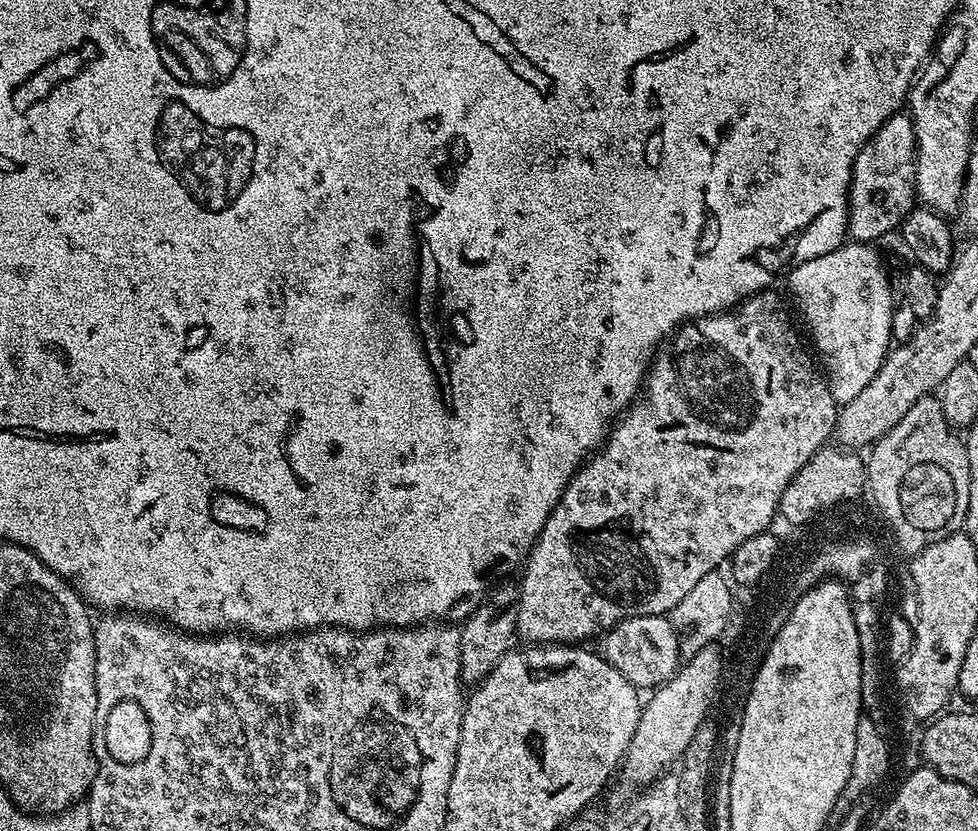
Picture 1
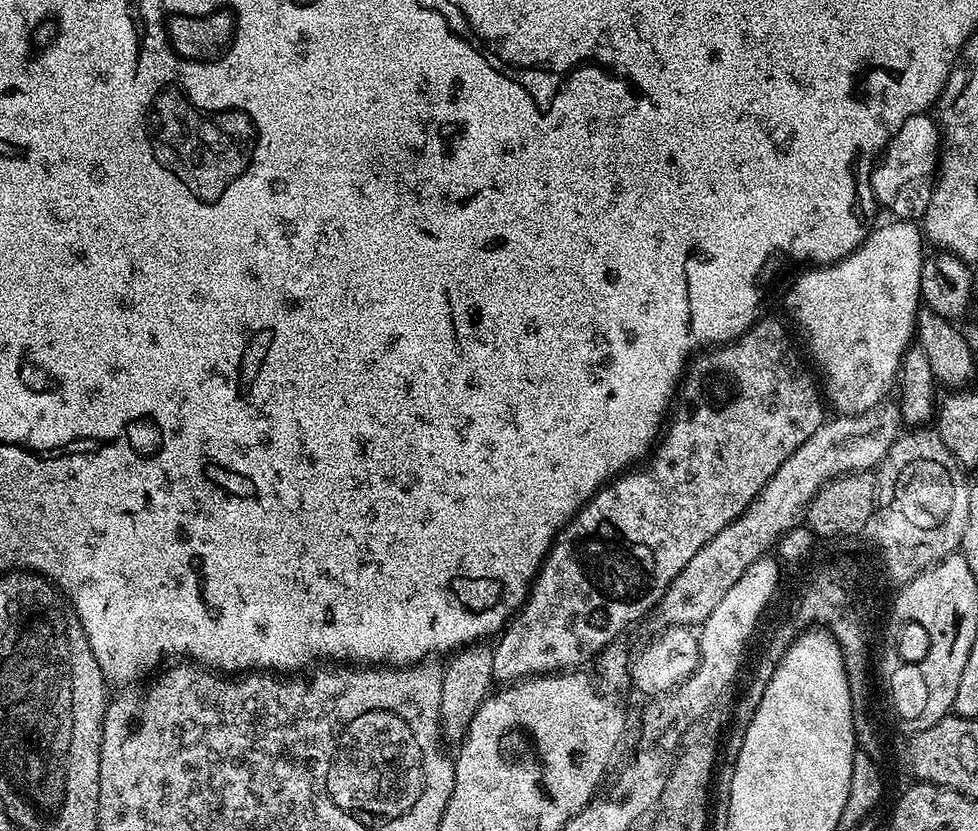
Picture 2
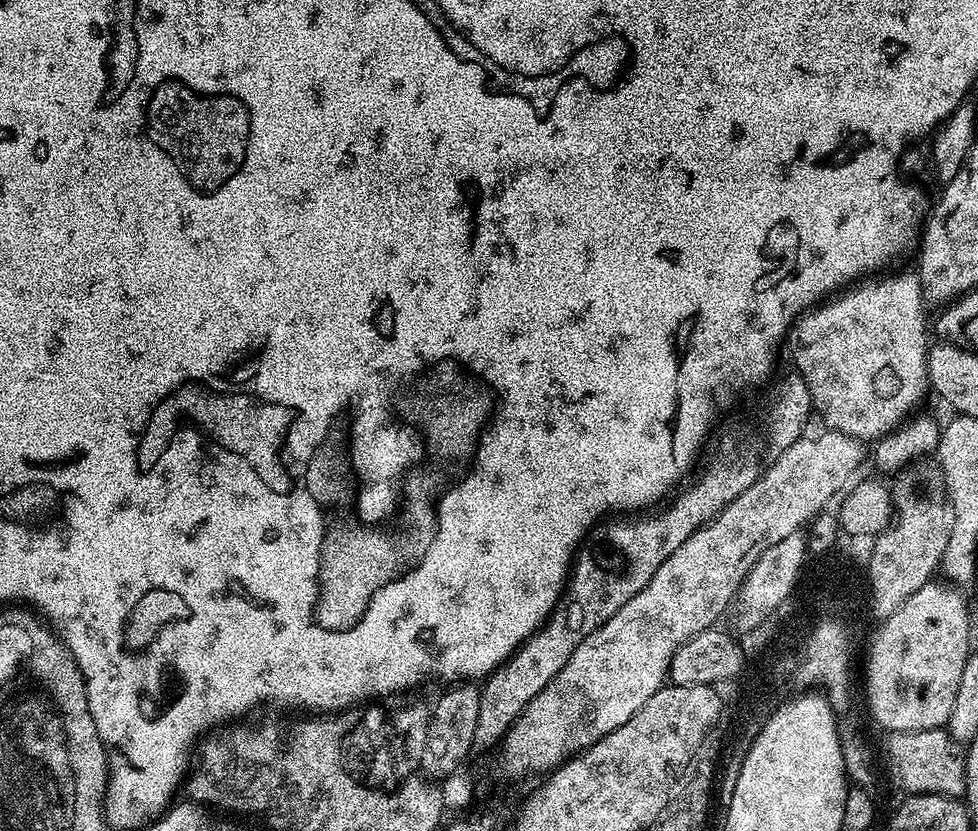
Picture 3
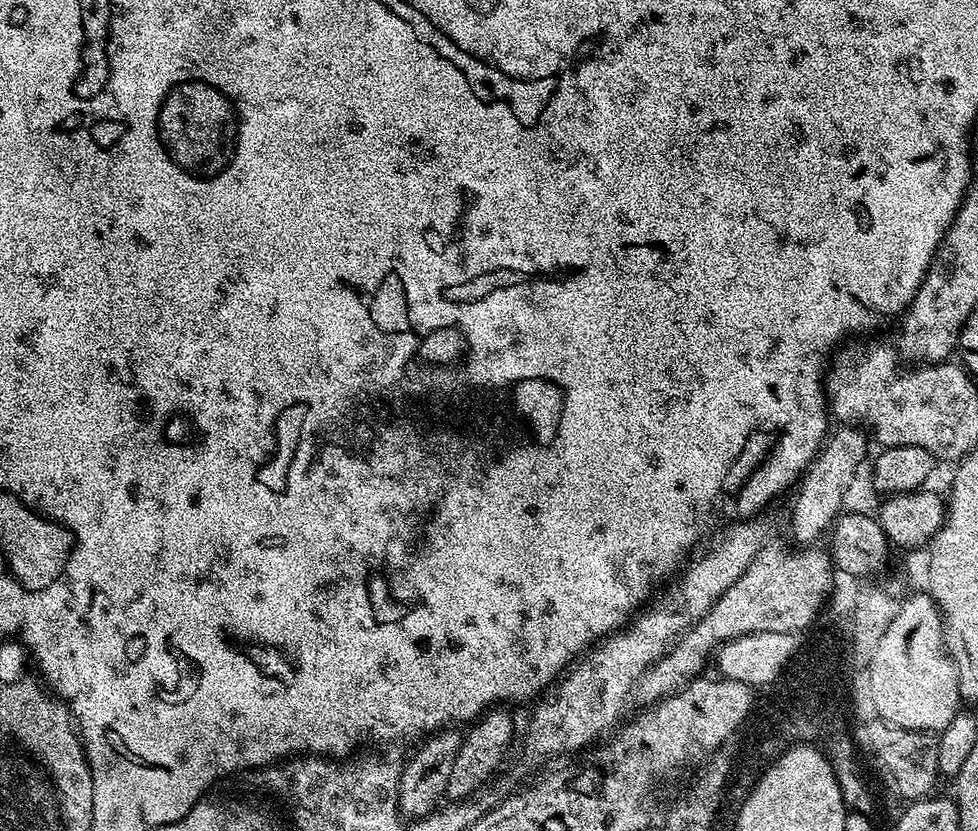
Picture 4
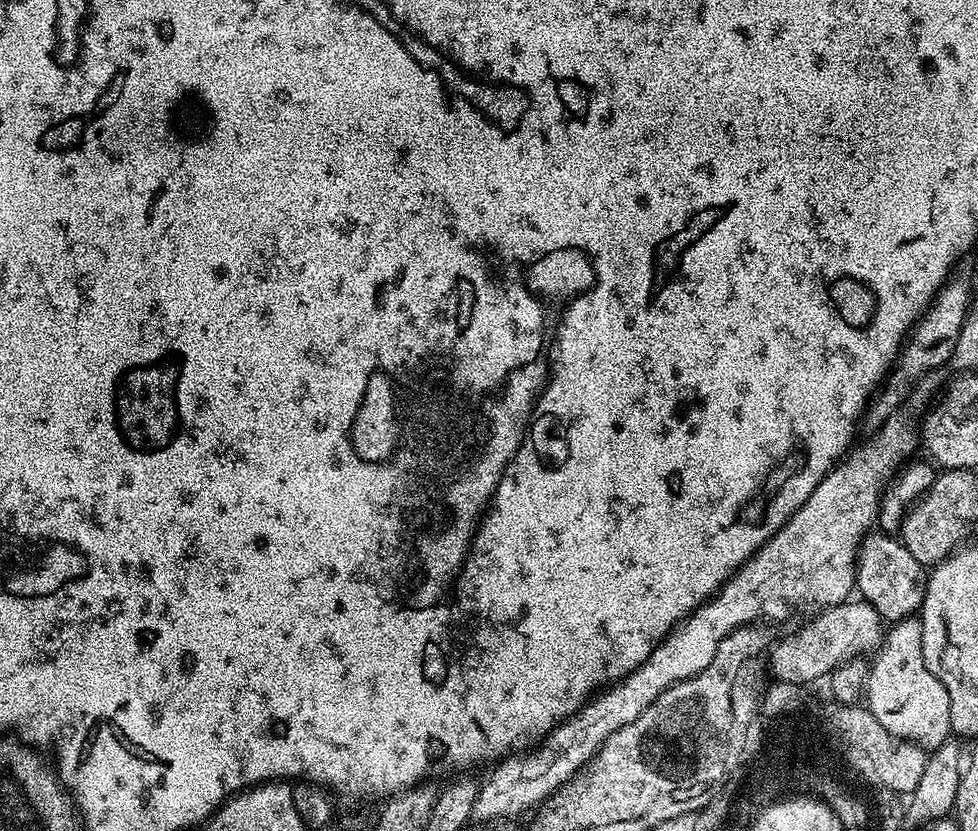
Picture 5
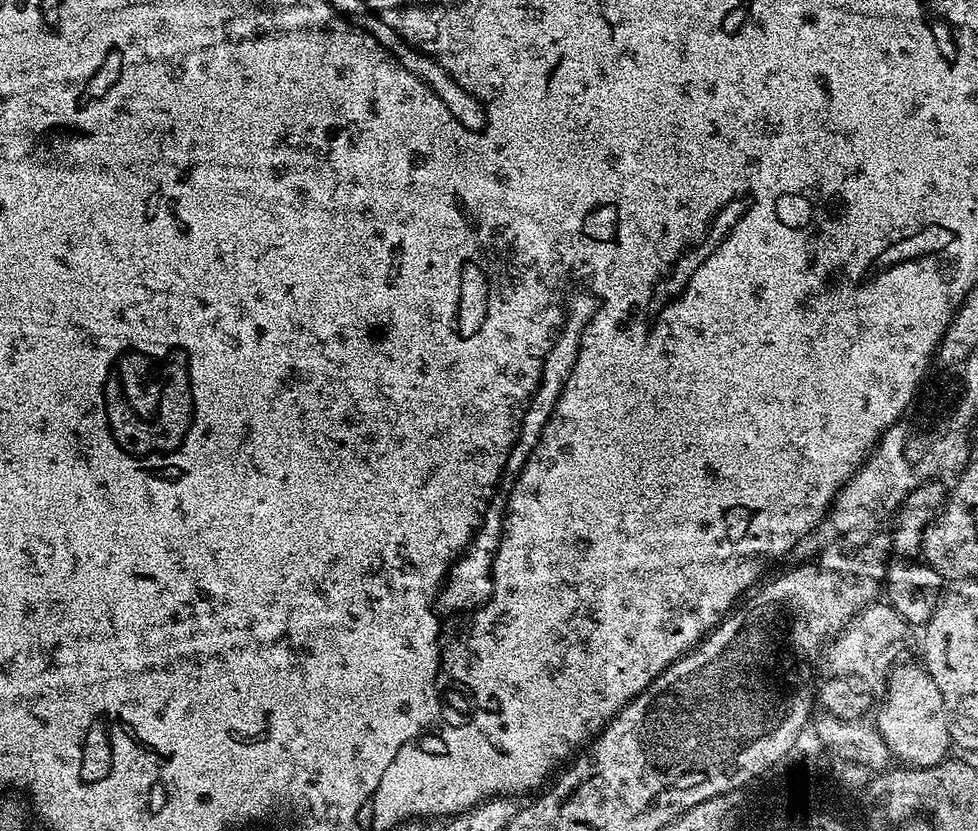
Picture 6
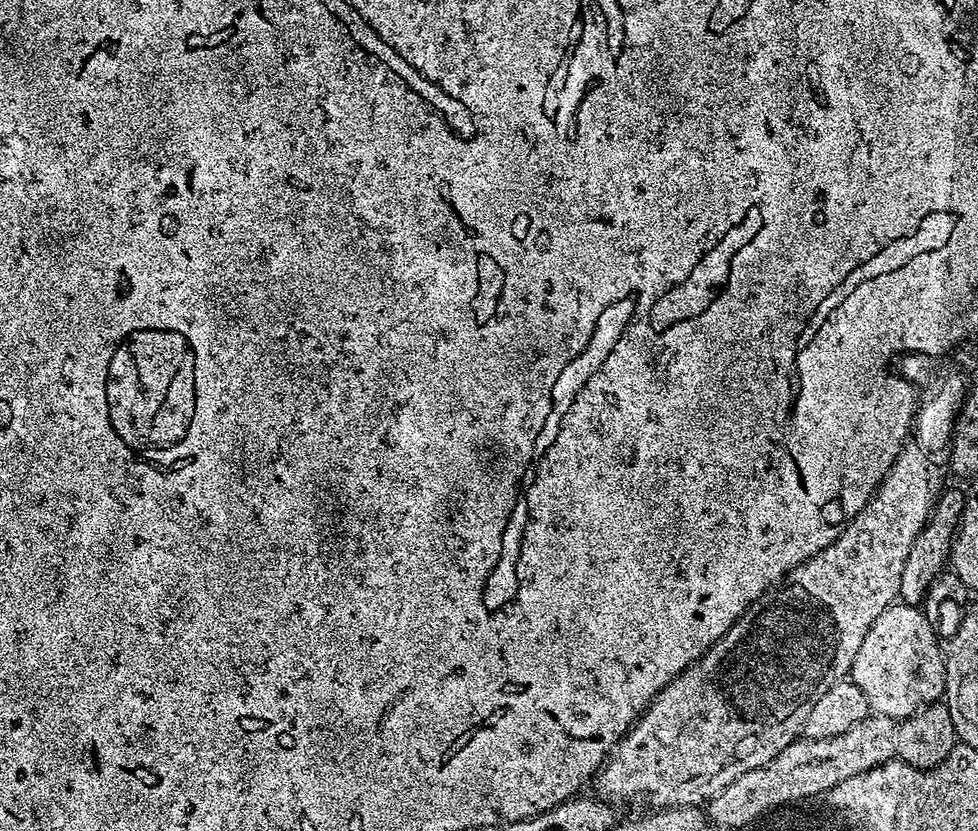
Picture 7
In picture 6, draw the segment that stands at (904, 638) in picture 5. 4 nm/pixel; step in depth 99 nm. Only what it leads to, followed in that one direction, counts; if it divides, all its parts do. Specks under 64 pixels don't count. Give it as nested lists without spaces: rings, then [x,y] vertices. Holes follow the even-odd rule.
[[[919,663],[893,667],[886,685],[888,697],[880,704],[874,723],[886,742],[889,753],[897,761],[913,768],[929,768],[941,764],[953,747],[948,729],[948,711],[942,702],[942,690]]]

